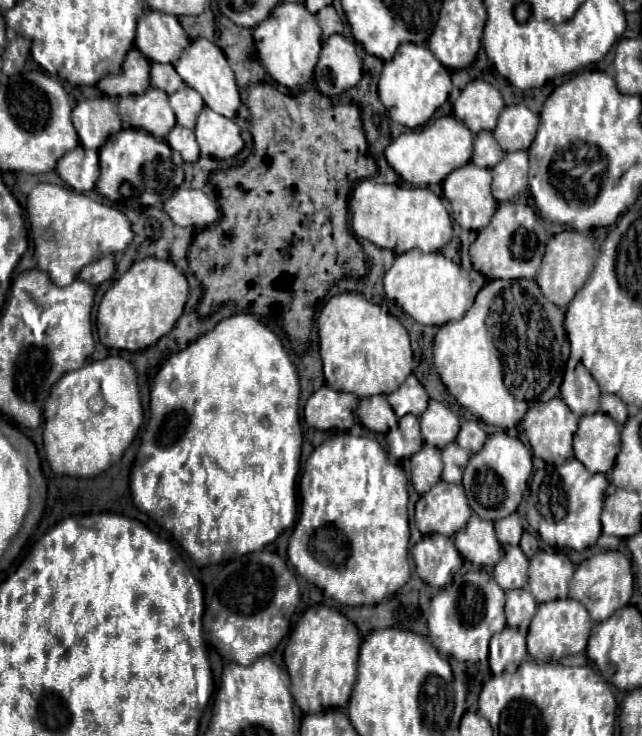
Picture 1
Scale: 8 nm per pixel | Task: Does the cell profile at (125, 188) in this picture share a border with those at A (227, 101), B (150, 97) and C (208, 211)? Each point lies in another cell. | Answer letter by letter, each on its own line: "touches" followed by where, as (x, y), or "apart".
A: apart
B: touches (152, 134)
C: touches (170, 196)

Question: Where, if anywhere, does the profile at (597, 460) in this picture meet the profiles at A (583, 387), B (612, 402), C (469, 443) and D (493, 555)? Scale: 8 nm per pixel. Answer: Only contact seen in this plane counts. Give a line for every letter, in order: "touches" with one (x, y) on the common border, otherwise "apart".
A: touches (589, 413)
B: touches (610, 417)
C: apart
D: apart

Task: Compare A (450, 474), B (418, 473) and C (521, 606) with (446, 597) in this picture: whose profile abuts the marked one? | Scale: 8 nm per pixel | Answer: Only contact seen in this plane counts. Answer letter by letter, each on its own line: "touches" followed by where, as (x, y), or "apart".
A: apart
B: apart
C: touches (504, 613)

